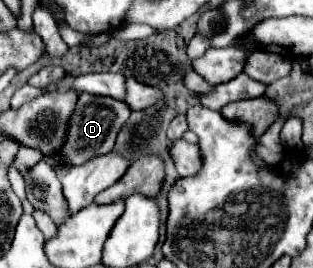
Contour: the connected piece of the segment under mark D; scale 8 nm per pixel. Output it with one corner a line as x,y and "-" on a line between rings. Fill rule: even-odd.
81,93
75,115
71,117
71,131
67,135
67,143
63,147
63,161
67,161
67,167
81,165
95,155
105,155
107,151
111,151
115,145
115,137
129,113
131,111
121,111
121,103
117,99

